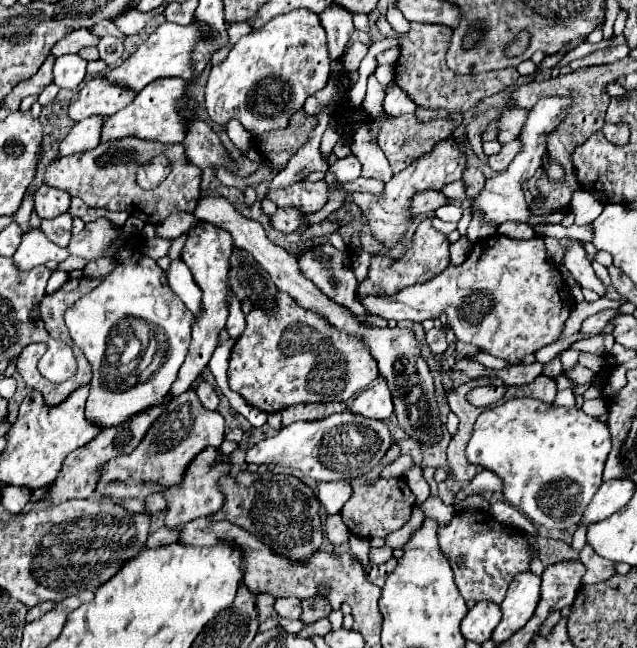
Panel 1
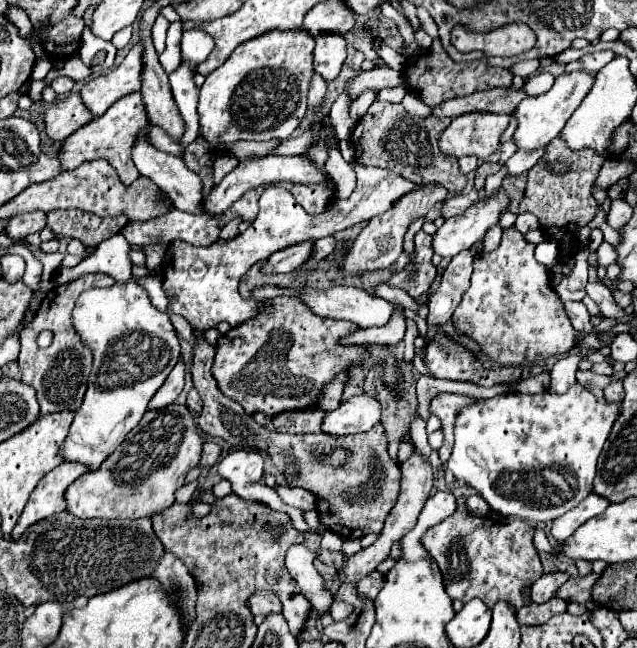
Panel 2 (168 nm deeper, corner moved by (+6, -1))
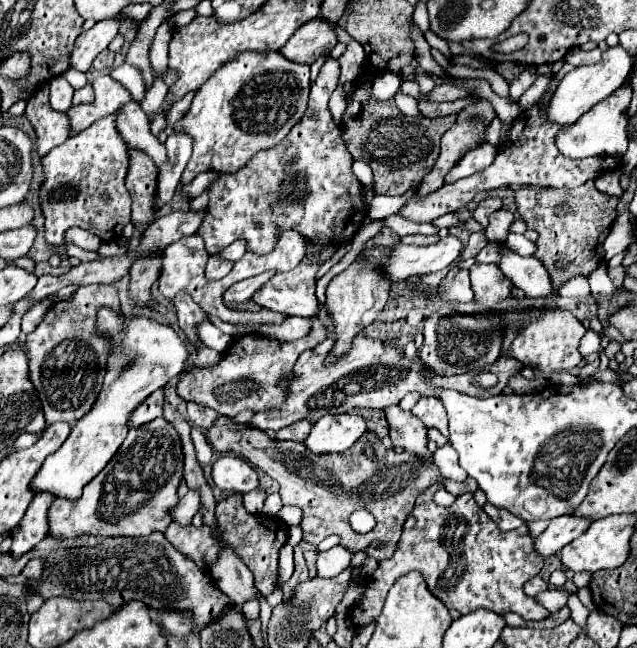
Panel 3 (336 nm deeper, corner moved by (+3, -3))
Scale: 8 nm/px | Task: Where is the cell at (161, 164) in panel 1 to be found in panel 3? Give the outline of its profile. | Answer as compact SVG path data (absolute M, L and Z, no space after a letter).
M107 115L95 121L43 157L47 175L41 185L45 239L55 247L63 243L63 233L75 225L95 233L101 241L119 241L123 227L131 221L131 197L125 189L129 149L115 127L115 119L117 115Z

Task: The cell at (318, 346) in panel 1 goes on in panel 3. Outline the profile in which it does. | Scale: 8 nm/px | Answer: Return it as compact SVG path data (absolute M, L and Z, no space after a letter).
M319 317L311 321L311 331L297 341L279 341L261 333L245 333L229 345L229 349L223 353L223 359L215 367L203 367L191 373L183 373L177 385L177 393L185 401L197 401L221 415L231 417L245 409L263 411L279 407L279 403L283 403L283 399L287 397L287 375L291 375L295 359L299 359L305 349L317 347L325 337L327 329L323 327Z

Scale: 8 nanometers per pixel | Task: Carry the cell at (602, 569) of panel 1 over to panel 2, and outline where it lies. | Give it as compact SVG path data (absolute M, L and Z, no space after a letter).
M590 573L586 577L574 577L570 581L566 581L554 597L560 597L564 601L576 601L582 605L592 605L592 585L596 583L598 575Z

